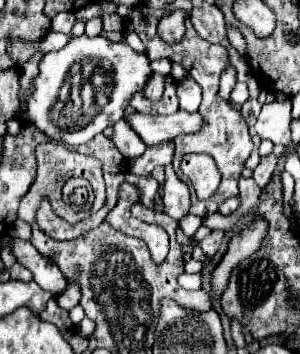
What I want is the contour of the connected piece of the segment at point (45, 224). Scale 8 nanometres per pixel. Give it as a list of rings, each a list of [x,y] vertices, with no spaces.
[[[42,199],[42,205],[40,205],[38,213],[36,213],[36,221],[38,221],[40,229],[42,229],[48,237],[50,237],[50,233],[52,233],[52,219],[54,219],[54,217],[58,217],[58,215],[54,213],[54,209],[50,209],[48,199]]]

